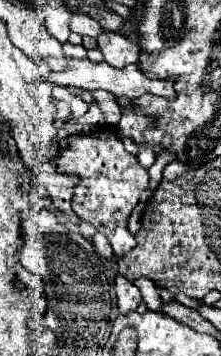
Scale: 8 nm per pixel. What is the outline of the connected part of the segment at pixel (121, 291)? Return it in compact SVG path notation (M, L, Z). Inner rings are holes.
M116 275L116 279L114 279L114 289L116 289L116 299L118 299L118 301L116 301L118 311L120 311L122 315L136 311L136 307L138 307L140 301L142 301L138 287L132 285L126 277Z

